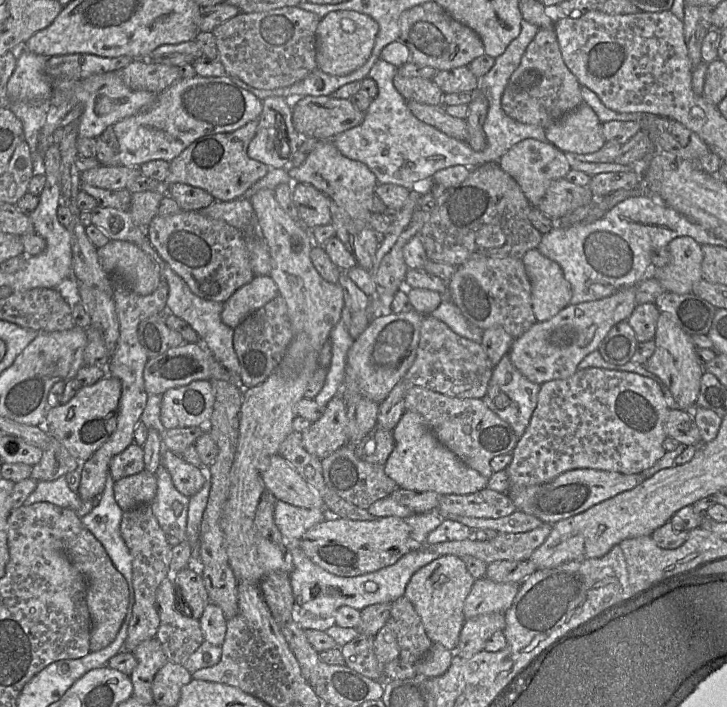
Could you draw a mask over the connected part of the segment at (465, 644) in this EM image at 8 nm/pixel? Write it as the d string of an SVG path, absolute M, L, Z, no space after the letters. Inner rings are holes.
M489 613L466 619L454 655L470 658L484 650L486 641L506 625L505 613Z

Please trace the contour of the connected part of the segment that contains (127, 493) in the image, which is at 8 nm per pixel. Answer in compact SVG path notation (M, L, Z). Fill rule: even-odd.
M142 471L114 482L114 497L123 511L149 505L157 493L155 473Z

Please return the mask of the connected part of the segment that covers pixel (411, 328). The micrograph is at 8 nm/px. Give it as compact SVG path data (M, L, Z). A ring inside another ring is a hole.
M414 310L400 314L385 311L354 340L347 354L346 376L349 382L357 382L363 397L380 404L404 379L416 359L423 317Z

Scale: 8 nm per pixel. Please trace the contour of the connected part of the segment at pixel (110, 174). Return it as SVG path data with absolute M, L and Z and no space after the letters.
M124 165L98 167L81 172L82 184L109 190L126 189L127 185L142 174L139 167Z

